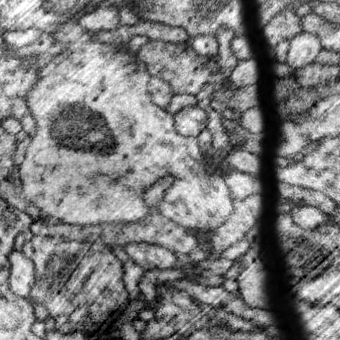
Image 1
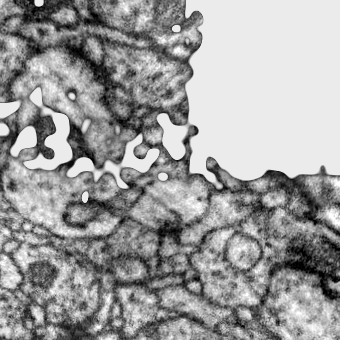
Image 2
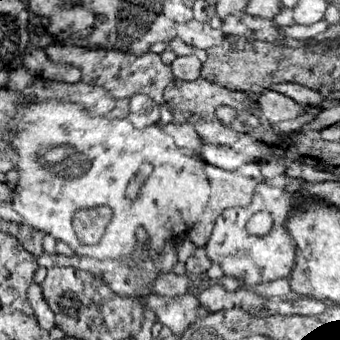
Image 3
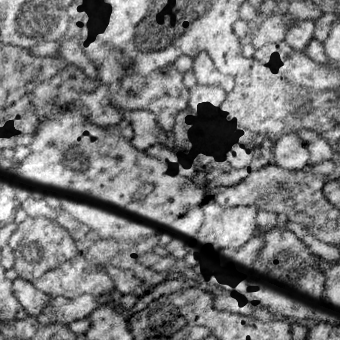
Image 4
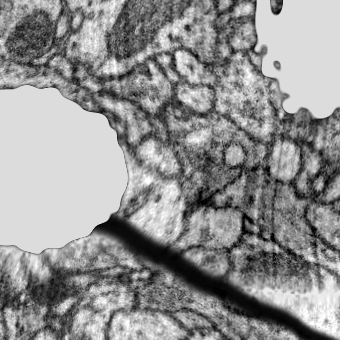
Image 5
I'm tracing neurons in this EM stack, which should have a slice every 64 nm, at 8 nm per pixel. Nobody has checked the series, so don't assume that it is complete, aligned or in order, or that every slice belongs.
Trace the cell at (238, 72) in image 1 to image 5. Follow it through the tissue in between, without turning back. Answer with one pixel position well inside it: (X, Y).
(198, 99)

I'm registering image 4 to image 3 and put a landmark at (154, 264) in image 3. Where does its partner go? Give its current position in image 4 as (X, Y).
(136, 239)

